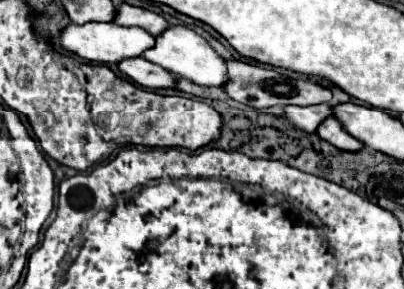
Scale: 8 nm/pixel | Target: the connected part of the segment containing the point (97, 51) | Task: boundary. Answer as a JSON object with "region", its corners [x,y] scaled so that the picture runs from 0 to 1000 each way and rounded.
{"region":[[[173,80],[139,135],[144,156],[153,156],[158,170],[228,211],[228,218],[272,218],[272,225],[292,225],[307,204],[327,204],[327,197],[351,197],[361,170],[371,170],[381,156],[381,128],[347,100],[347,93],[297,93],[287,80],[213,80],[213,87],[188,87]]]}

